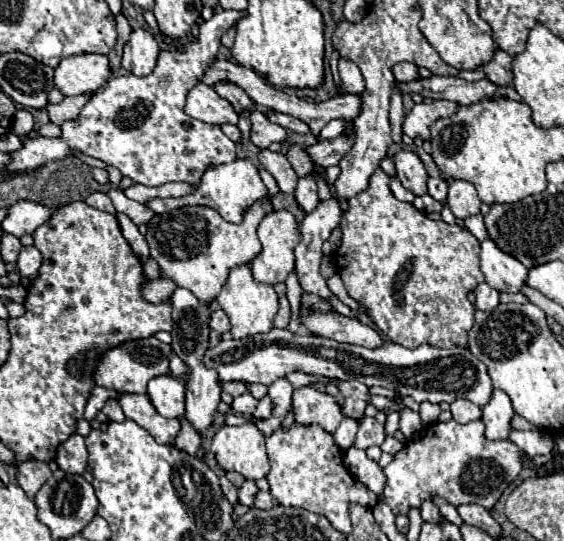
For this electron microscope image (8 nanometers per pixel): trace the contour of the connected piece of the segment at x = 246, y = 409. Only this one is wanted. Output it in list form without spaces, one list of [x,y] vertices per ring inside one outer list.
[[[241,394],[241,396],[233,398],[233,404],[231,404],[233,412],[239,412],[243,416],[251,416],[255,406],[257,406],[257,400],[251,394]]]

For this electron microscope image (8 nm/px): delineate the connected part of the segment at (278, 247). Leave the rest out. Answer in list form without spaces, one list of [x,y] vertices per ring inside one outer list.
[[[287,210],[269,212],[257,228],[263,250],[253,258],[253,280],[261,284],[283,284],[295,266],[293,248],[297,246],[297,220]]]

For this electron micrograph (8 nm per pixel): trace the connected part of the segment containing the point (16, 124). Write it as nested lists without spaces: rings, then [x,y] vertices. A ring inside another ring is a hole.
[[[21,108],[15,118],[13,118],[13,124],[11,124],[11,132],[17,134],[17,136],[25,136],[33,130],[33,114],[25,108]]]

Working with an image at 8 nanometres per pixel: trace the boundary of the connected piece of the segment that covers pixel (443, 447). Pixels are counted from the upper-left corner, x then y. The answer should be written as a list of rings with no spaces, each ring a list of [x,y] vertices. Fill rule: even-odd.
[[[455,420],[437,422],[425,428],[421,438],[409,440],[395,456],[393,460],[383,468],[383,474],[387,478],[381,500],[393,510],[393,514],[407,514],[411,508],[419,508],[423,500],[433,500],[435,496],[445,498],[451,506],[461,504],[479,504],[487,510],[493,508],[493,504],[501,498],[503,490],[517,478],[521,472],[521,460],[519,460],[519,448],[511,440],[485,440],[483,436],[485,426],[481,420],[459,424]]]

